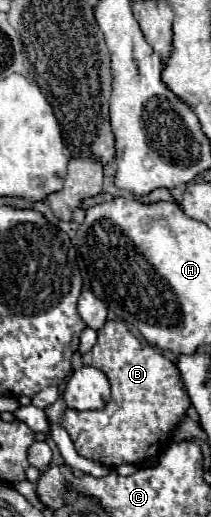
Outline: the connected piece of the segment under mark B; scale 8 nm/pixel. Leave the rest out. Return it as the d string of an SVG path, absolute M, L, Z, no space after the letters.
M107 321L97 331L97 343L91 351L83 353L83 365L93 366L107 375L111 383L111 399L103 409L67 409L63 413L61 427L69 433L75 451L109 469L123 463L137 465L151 457L159 457L167 449L173 431L191 409L177 367L155 347L141 343L121 321Z

